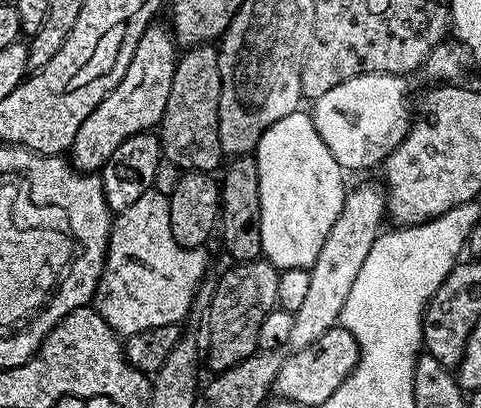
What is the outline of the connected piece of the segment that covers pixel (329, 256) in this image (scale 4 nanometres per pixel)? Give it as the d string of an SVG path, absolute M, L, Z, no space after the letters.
M363 184L344 195L341 214L337 214L337 222L333 222L333 230L329 230L329 238L325 238L325 246L321 246L321 254L317 254L317 262L309 270L311 277L305 302L294 313L293 331L286 345L291 352L317 342L325 330L339 324L345 298L349 298L349 290L353 290L353 282L385 224L387 197L384 189L376 184Z

